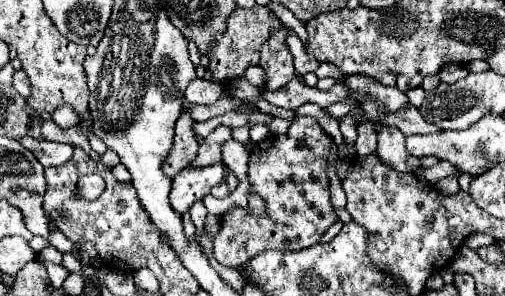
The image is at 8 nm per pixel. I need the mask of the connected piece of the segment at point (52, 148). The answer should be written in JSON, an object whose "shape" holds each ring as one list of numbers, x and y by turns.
{"shape":[[24,138,20,140,28,150,34,152,34,156,40,160,44,168,48,166,60,166,66,164,72,158,74,144,60,144,60,142,46,142,46,140,36,140,36,138]]}

